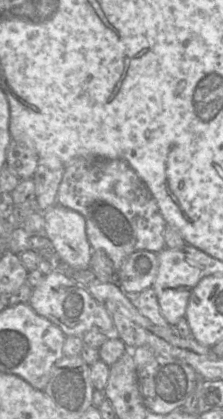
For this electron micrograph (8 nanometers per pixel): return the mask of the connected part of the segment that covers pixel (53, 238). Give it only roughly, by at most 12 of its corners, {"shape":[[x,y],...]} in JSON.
{"shape":[[58,204],[42,214],[61,262],[90,269],[85,218]]}

